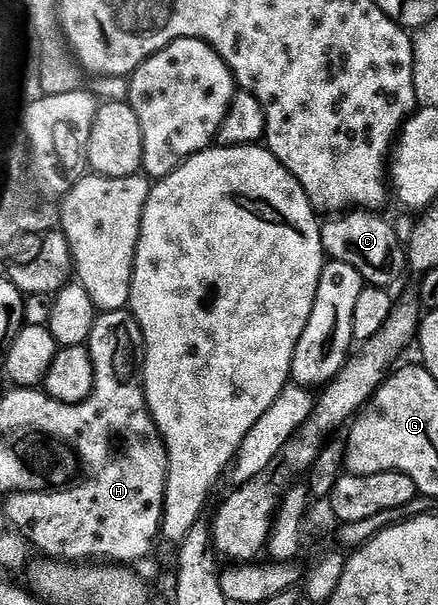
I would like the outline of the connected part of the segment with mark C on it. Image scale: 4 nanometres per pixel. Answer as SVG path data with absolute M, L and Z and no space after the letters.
M346 211L334 215L331 221L323 220L322 246L327 258L360 271L363 282L370 287L390 287L404 269L404 245L398 242L398 233L374 211Z

